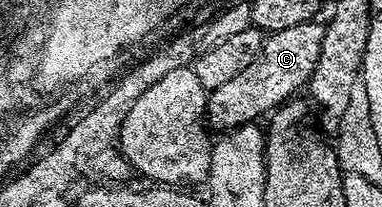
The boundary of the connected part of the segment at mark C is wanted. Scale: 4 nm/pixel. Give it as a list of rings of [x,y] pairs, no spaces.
[[[319,22],[287,26],[287,30],[270,32],[265,36],[261,53],[235,78],[223,82],[223,86],[212,89],[208,93],[205,105],[205,119],[210,129],[228,130],[256,121],[257,116],[272,113],[281,107],[286,100],[296,97],[297,92],[308,85],[313,76],[315,66],[319,62],[319,54],[323,50],[323,34],[325,24]]]

